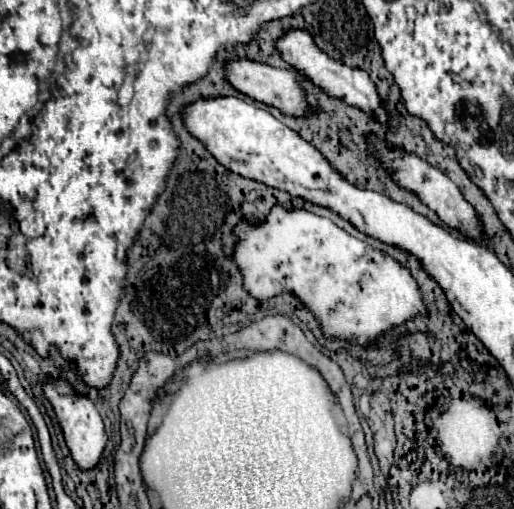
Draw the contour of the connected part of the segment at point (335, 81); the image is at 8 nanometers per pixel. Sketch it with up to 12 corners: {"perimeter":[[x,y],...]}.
{"perimeter":[[290,30],[278,50],[330,96],[386,122],[364,70],[328,58],[310,34]]}

